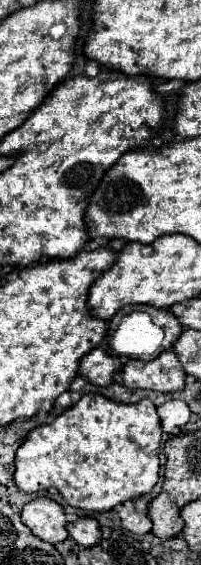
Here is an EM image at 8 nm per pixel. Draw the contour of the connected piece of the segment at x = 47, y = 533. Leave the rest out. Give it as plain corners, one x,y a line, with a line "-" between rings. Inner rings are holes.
38,497
30,503
26,503
22,509
22,521
24,521
24,525
30,527
30,531
36,537
40,537
42,541
48,541
52,545
68,539
64,509
60,503
48,499
48,497

